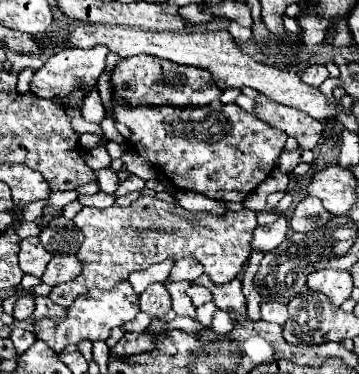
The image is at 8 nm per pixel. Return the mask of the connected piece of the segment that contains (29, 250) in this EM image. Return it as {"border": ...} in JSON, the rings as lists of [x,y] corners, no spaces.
{"border":[[[28,237],[28,239],[20,241],[18,261],[20,261],[20,269],[24,273],[30,273],[34,277],[42,277],[50,259],[52,259],[52,255],[42,247],[38,237]]]}

